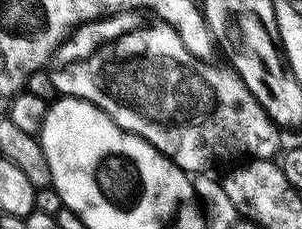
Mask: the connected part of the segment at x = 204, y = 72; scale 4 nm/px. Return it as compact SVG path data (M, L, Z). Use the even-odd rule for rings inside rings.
M162 23L161 26L155 27L155 31L139 31L139 35L127 35L127 39L121 39L120 43L113 43L111 47L107 47L107 51L99 51L99 55L95 55L95 59L91 59L91 63L79 63L79 67L75 67L75 71L59 71L59 75L51 75L51 77L55 90L60 96L84 99L97 105L118 127L134 135L139 135L145 141L152 143L161 154L169 157L182 171L188 173L206 172L209 167L207 163L213 162L215 155L219 159L235 159L231 161L274 160L281 151L281 146L279 147L280 128L276 127L275 122L265 113L265 109L261 109L257 97L253 97L253 93L249 93L245 81L241 81L241 77L236 71L232 71L227 65L218 67L213 62L215 61L198 59L193 53L187 51L179 34L168 23Z

